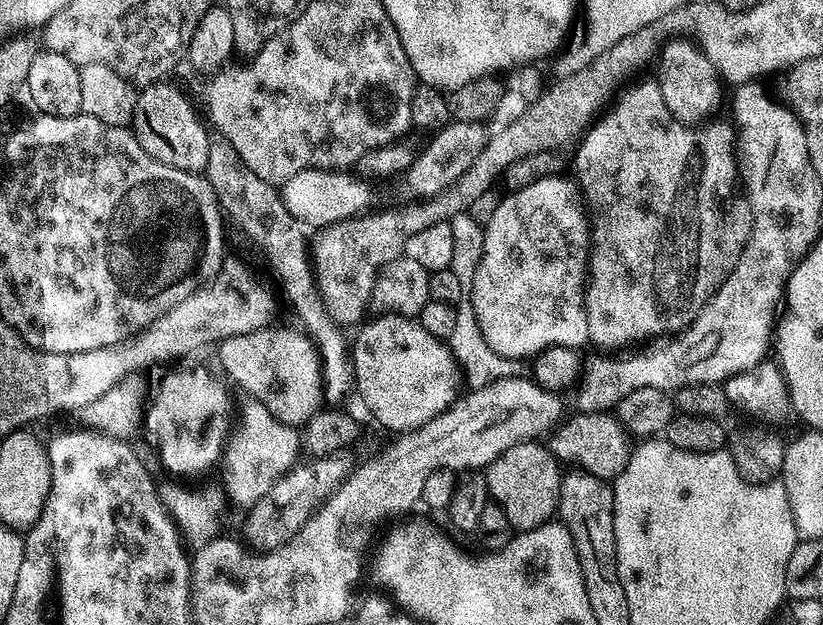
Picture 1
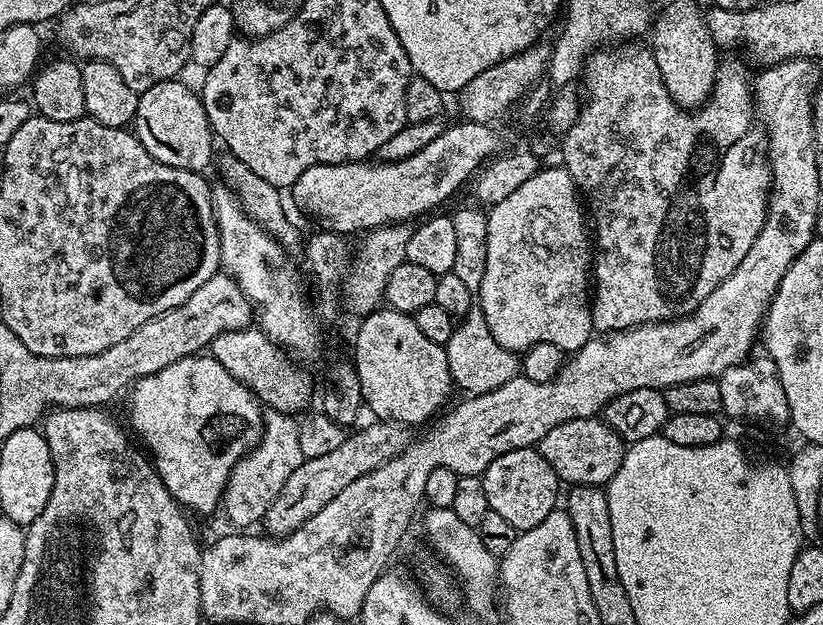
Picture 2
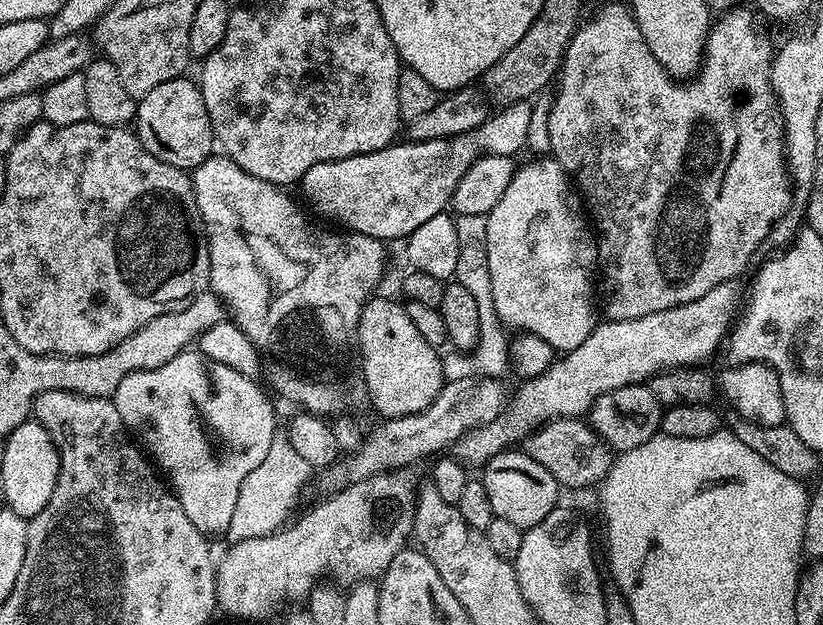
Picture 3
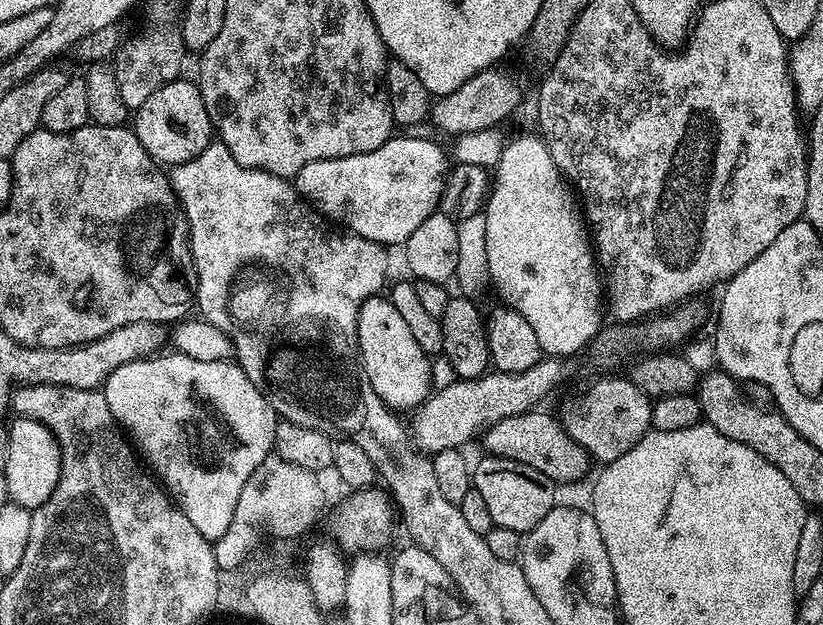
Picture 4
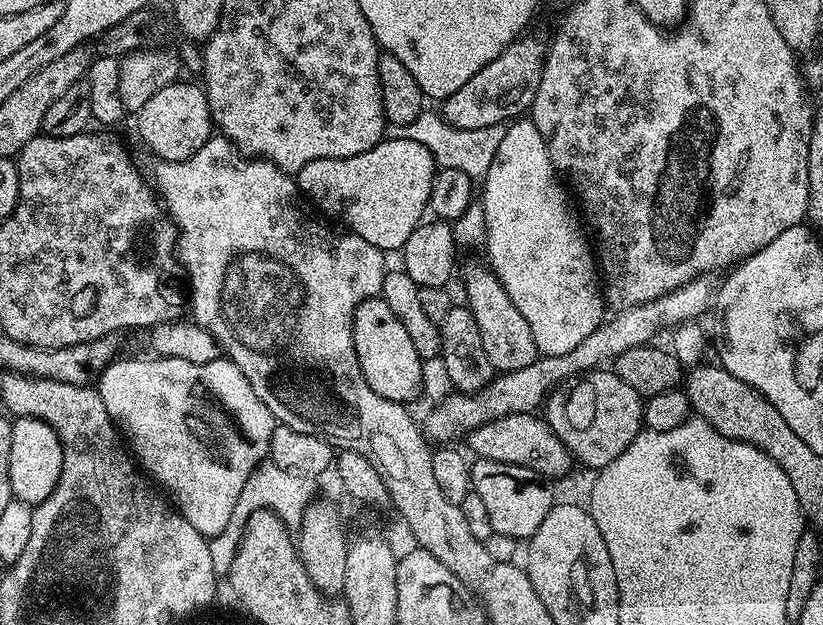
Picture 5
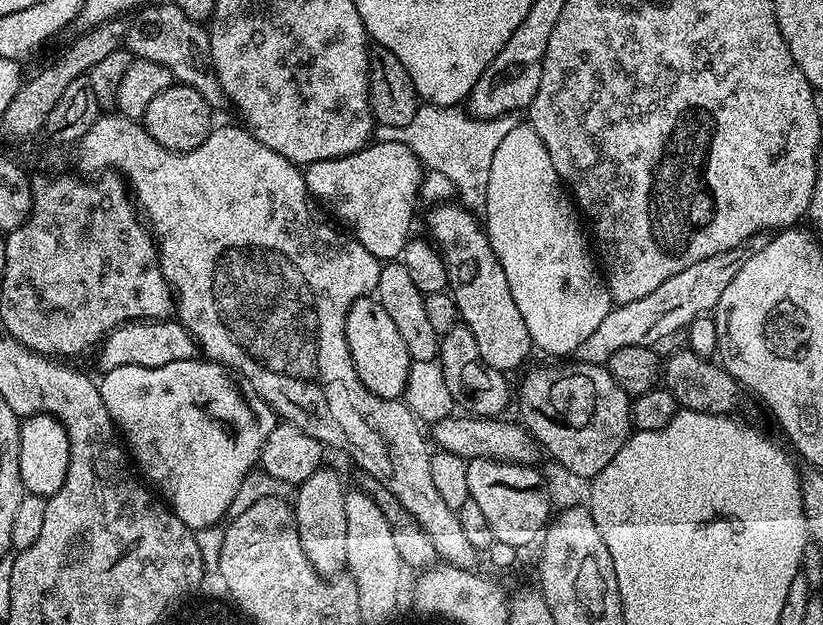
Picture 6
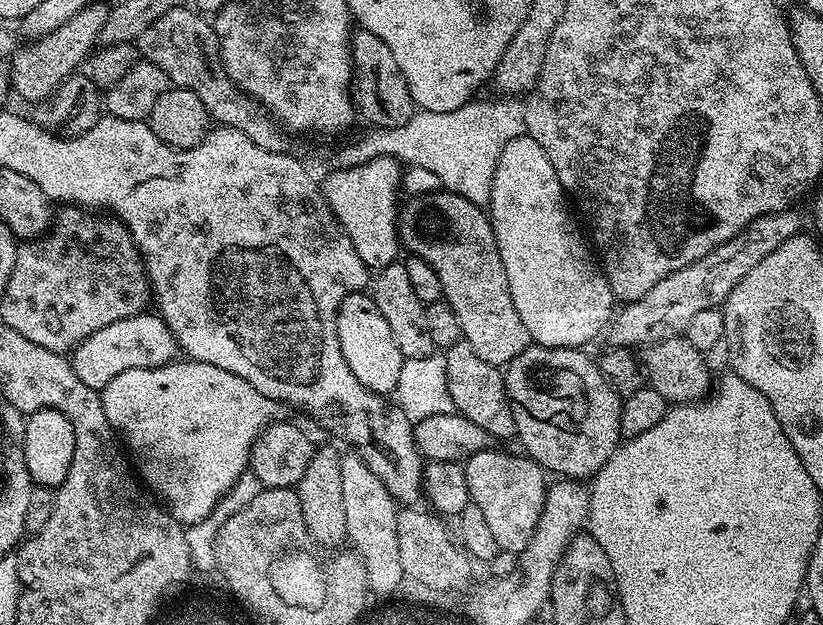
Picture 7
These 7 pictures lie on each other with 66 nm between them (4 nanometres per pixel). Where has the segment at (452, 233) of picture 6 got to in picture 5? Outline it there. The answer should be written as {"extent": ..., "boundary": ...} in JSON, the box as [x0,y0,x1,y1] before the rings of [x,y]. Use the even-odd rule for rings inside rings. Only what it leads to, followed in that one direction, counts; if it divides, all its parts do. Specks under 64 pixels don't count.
{"extent":[464,267,538,374],"boundary":[[[483,267],[465,274],[464,296],[468,299],[466,307],[474,314],[474,322],[478,322],[478,330],[482,333],[482,350],[486,350],[488,367],[500,374],[525,369],[538,357],[534,334],[530,334],[526,318],[522,318],[518,306],[510,302],[510,294],[506,294],[495,272],[491,267]]]}

